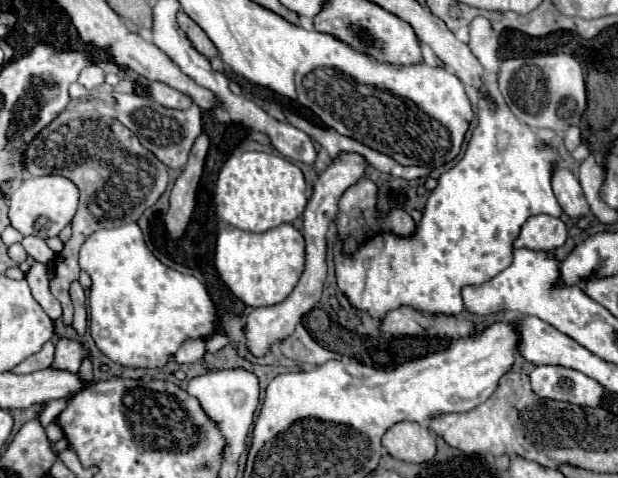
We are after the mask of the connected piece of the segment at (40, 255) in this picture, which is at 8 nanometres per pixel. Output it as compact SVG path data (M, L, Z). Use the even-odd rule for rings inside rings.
M25 237L23 241L23 247L27 249L27 253L35 259L35 261L41 261L41 263L47 263L55 257L55 253L49 249L49 245L45 243L43 237Z

